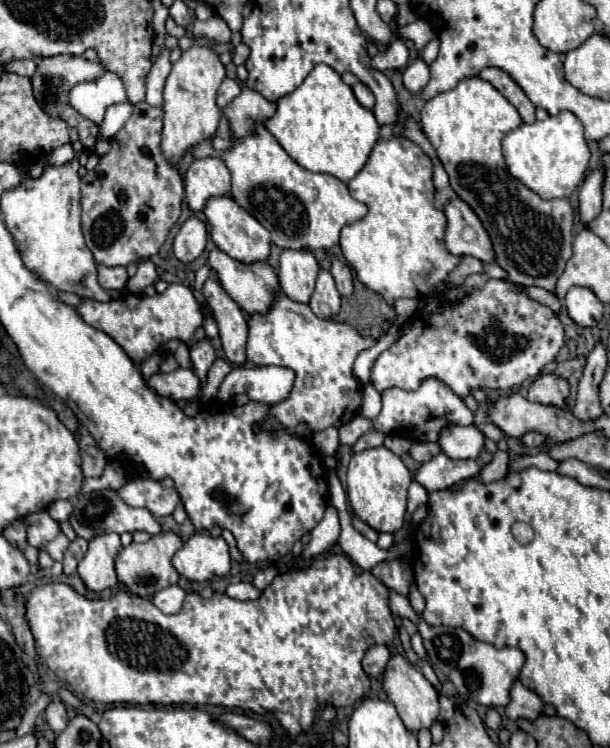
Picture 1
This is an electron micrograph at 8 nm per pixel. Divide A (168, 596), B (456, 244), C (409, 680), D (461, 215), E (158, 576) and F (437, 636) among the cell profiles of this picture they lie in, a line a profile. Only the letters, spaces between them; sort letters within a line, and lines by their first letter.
A
B D
C
E
F

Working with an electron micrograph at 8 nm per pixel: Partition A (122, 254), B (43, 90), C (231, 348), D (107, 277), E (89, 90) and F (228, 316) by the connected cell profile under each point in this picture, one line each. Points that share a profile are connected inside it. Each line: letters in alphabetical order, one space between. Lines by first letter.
A
B
C F
D
E

